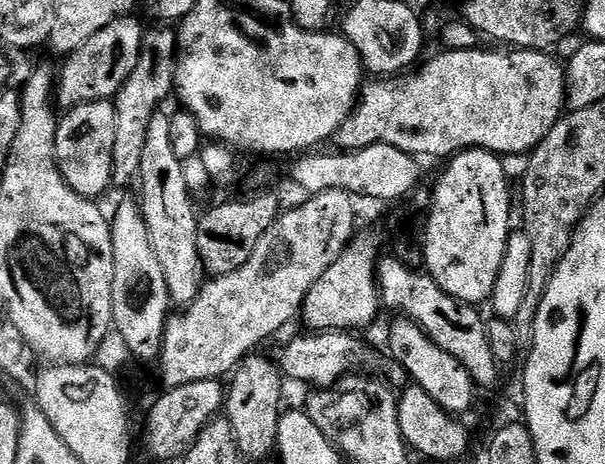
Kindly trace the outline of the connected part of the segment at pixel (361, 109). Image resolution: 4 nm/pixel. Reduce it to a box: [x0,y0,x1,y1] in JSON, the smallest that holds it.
[336,46,566,158]

